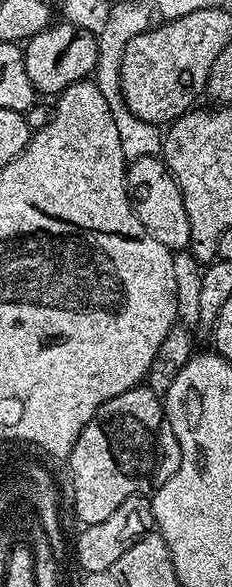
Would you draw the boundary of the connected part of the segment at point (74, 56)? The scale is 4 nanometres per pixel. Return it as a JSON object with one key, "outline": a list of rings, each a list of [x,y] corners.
{"outline":[[[65,21],[55,22],[53,25],[44,28],[32,38],[27,39],[24,44],[24,69],[28,69],[28,81],[32,81],[35,92],[39,96],[51,95],[57,97],[64,89],[82,79],[93,76],[98,61],[98,36],[88,29],[80,29],[76,25]]]}

